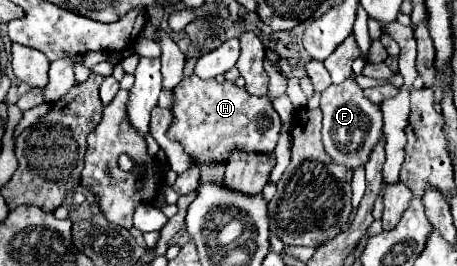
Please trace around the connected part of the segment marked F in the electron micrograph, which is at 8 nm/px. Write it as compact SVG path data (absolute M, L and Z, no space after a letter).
M355 75L345 79L339 85L329 85L321 93L321 111L323 111L323 145L325 151L337 161L347 165L349 169L355 169L359 165L367 163L369 151L373 149L373 143L381 137L383 127L383 113L381 107L369 101L363 95L363 89L357 85Z

